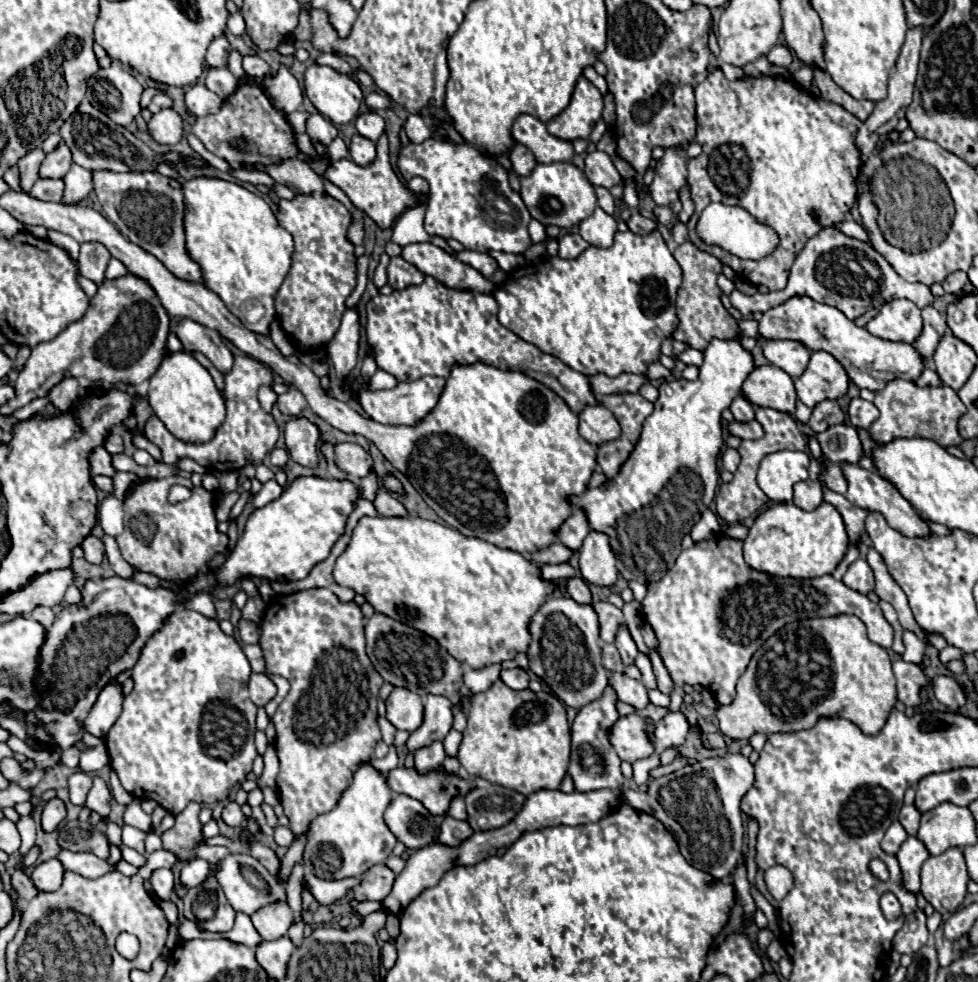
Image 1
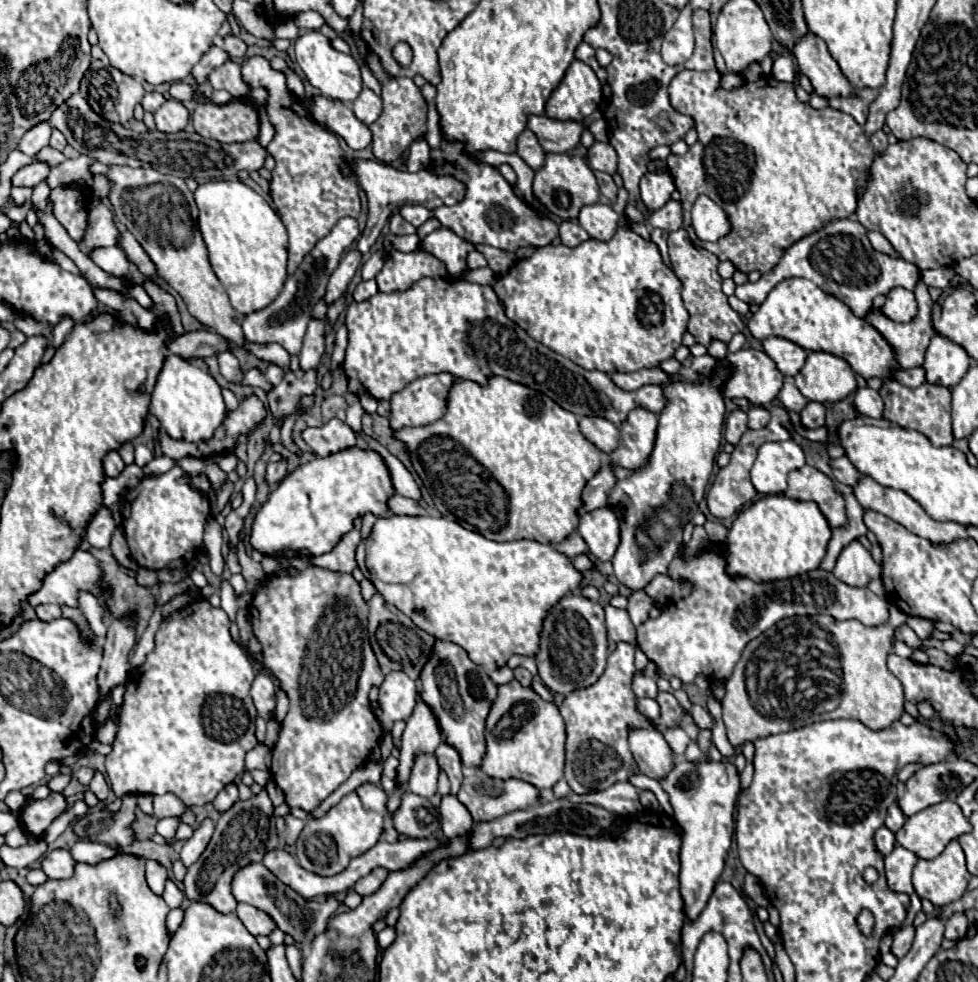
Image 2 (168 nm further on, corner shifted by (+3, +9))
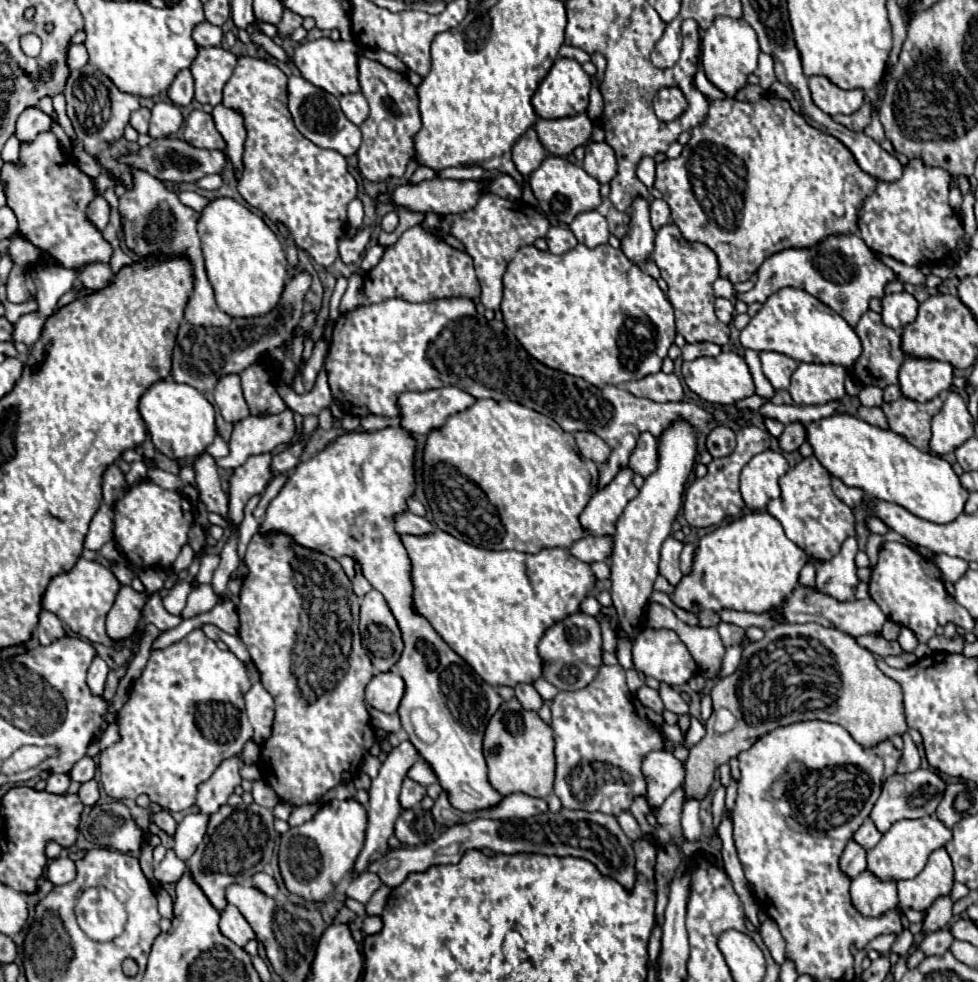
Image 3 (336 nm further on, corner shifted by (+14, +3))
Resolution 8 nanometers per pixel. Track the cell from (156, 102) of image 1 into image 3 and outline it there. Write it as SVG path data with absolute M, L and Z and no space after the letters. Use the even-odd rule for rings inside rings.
M140 107L132 113L130 117L130 125L138 131L138 133L148 133L148 119L150 119L150 109Z

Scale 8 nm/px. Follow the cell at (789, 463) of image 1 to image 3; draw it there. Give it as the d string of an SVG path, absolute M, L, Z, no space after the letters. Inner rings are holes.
M766 449L754 455L740 473L740 493L746 507L754 511L766 509L768 501L780 495L778 479L790 469L786 457L780 451Z

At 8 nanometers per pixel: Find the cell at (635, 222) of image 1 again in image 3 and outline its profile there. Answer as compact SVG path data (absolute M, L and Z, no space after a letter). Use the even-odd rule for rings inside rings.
M654 199L654 201L650 203L650 221L652 221L652 227L654 227L656 231L670 221L670 207L668 207L666 201Z

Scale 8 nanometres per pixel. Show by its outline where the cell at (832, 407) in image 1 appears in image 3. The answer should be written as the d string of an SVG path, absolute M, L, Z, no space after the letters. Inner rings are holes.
M800 421L788 423L778 441L784 451L796 451L806 441L806 425Z

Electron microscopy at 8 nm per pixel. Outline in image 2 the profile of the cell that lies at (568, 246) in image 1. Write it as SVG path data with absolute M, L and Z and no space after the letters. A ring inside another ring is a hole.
M563 221L559 227L559 237L567 247L577 247L579 243L589 239L587 231L577 221Z

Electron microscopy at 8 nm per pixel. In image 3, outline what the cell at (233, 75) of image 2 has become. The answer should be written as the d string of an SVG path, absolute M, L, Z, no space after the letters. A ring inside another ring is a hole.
M202 49L192 63L196 99L200 103L218 105L222 103L222 89L230 79L236 65L236 55L226 49Z

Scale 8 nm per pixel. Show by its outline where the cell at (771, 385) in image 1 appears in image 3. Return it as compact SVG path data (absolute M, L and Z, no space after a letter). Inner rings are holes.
M720 353L718 357L700 357L694 361L686 361L682 365L682 375L686 377L686 385L704 401L716 405L732 405L734 401L752 397L756 393L752 373L744 361L744 357L736 353Z

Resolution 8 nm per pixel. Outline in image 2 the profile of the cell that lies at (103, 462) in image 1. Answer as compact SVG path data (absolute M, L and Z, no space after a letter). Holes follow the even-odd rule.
M111 451L111 453L107 453L107 457L103 459L103 467L105 467L105 475L107 475L107 477L117 477L117 475L121 475L125 463L123 463L123 459L119 457L117 451Z

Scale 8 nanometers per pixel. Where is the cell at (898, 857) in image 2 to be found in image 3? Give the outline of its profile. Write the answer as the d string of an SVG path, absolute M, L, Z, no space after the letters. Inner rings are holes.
M872 871L860 873L850 887L852 905L862 915L882 915L886 909L898 907L898 893L896 893L896 881L880 881Z

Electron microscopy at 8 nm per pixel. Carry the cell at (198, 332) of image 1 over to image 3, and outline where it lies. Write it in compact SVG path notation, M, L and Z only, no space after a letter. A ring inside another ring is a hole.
M224 375L216 381L214 387L214 401L222 411L222 417L226 421L240 421L248 415L248 405L242 397L240 389L240 377L238 375Z

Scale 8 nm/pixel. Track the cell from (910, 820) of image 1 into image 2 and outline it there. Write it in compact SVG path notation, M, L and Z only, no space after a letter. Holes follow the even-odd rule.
M893 803L889 809L887 809L887 817L885 817L885 827L889 827L889 831L899 831L901 827L903 827L903 823L905 823L905 815L901 813L901 809L899 809L899 805L897 803Z

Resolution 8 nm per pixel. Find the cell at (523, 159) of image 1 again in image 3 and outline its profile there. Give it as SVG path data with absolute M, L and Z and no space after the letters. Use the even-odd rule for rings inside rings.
M532 127L512 147L512 161L524 177L528 177L534 169L538 169L544 157L546 157L546 151L542 153L542 145Z

